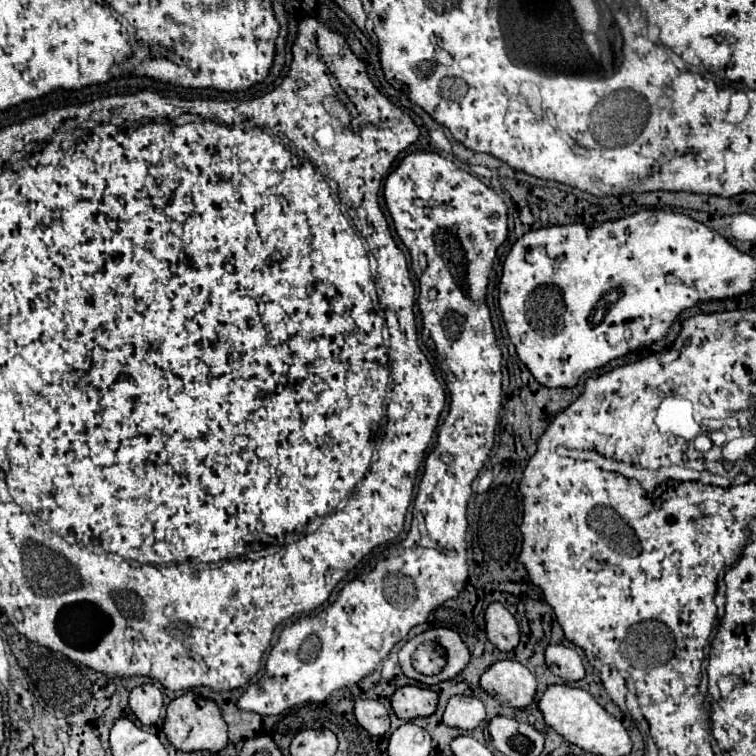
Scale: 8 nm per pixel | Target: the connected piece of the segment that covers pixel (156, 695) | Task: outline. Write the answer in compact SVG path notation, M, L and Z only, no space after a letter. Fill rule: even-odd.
M155 684L137 686L129 694L129 706L143 724L153 726L161 716L163 692Z

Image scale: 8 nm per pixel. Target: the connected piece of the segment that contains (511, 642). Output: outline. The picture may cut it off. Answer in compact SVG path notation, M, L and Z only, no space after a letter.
M491 604L485 612L485 632L493 646L501 652L511 652L519 644L519 626L513 614L501 604Z

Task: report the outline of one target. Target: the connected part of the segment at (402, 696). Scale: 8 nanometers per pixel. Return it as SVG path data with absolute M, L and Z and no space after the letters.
M417 686L397 688L393 698L391 698L393 712L403 720L413 720L419 716L431 716L437 710L437 702L439 702L437 692L417 688Z

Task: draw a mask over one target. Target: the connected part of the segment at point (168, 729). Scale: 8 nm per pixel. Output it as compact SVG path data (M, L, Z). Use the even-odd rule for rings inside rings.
M187 692L167 706L167 716L163 720L163 732L167 734L169 742L185 752L191 750L207 750L219 752L227 746L227 722L221 716L221 708L211 698L201 698L195 692Z

